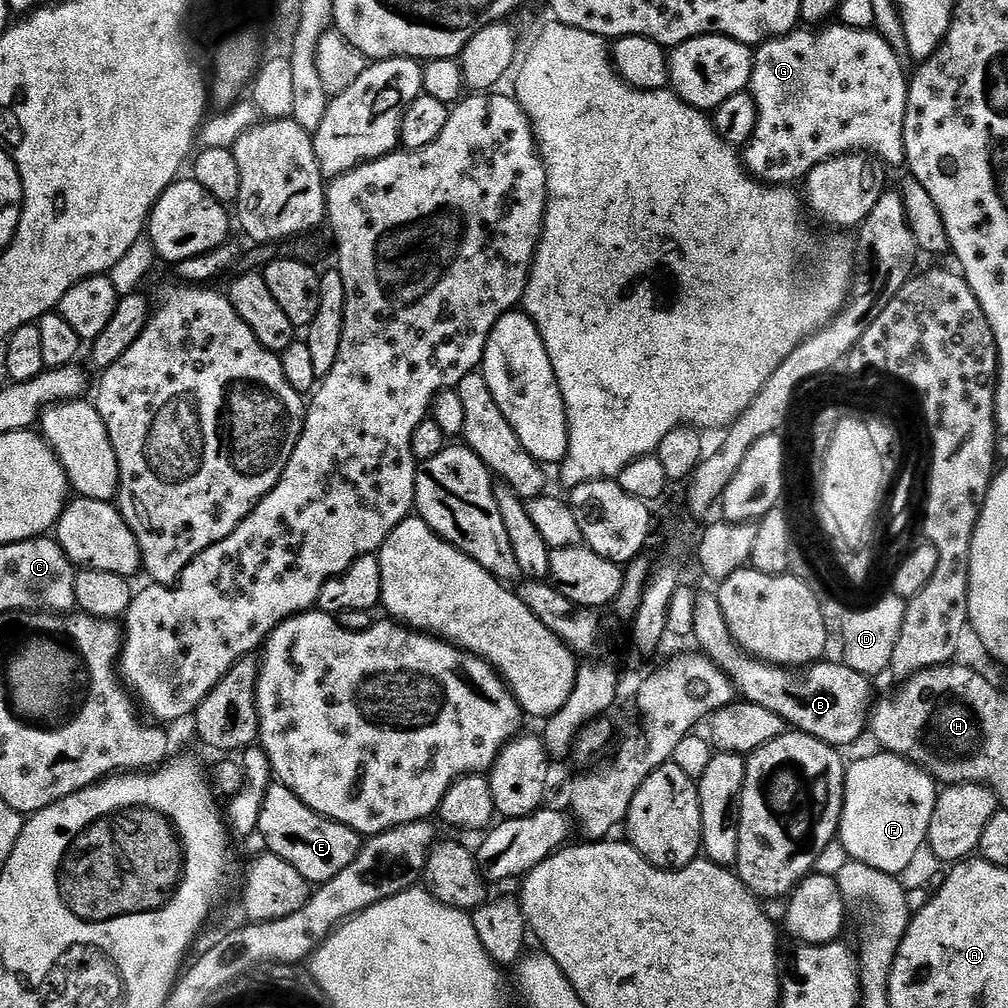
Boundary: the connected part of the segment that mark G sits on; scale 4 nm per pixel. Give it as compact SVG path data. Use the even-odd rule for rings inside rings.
M833 23L833 28L824 28L821 32L800 32L793 30L784 36L774 36L764 41L755 49L752 62L752 83L750 91L756 103L756 129L751 140L742 152L742 163L755 179L773 186L792 186L795 180L803 181L808 173L814 170L823 160L831 160L834 156L845 154L867 154L879 158L885 165L905 163L904 159L904 119L906 118L906 102L908 101L909 77L904 76L905 65L900 64L894 50L875 30L867 28L845 28L843 24Z

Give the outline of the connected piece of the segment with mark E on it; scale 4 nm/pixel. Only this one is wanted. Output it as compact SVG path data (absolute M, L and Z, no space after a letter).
M272 782L262 802L259 835L264 835L264 844L271 855L282 858L306 878L309 885L325 884L334 874L342 874L354 858L358 858L362 847L361 833L347 828L336 820L319 816L314 809L306 806L284 784Z

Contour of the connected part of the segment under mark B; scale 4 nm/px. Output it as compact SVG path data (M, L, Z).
M703 591L697 595L693 637L700 647L697 649L728 675L733 689L739 695L741 692L744 695L741 697L747 703L774 710L774 714L781 716L795 731L805 732L807 736L813 736L842 750L869 727L870 705L874 700L872 688L868 685L871 684L869 677L843 662L817 662L795 670L785 670L748 655L730 634L728 623L720 609L719 595L712 593L711 596Z

